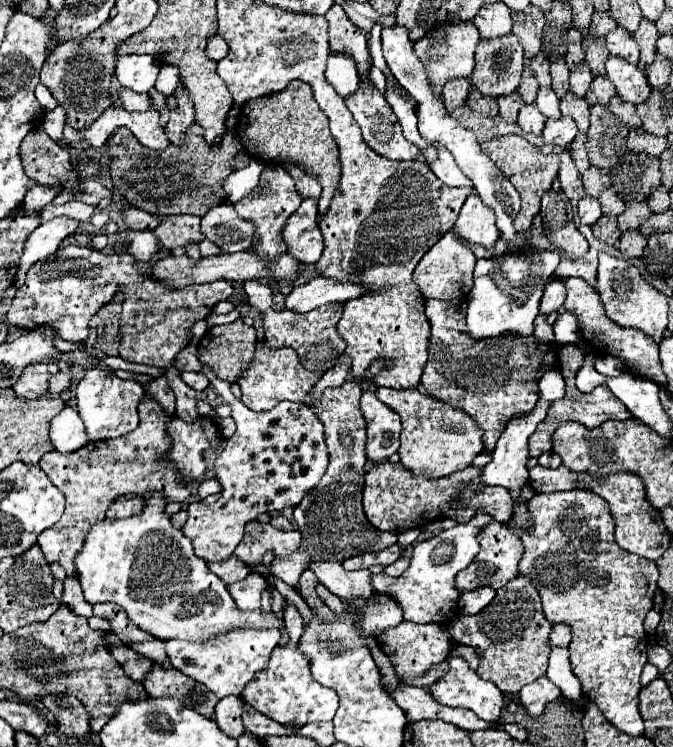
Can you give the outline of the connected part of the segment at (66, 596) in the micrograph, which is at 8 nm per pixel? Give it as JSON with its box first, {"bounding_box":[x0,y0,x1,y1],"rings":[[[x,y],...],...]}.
{"bounding_box":[62,577,92,619],"rings":[[[66,577],[64,579],[62,603],[66,603],[66,607],[70,607],[70,611],[80,615],[80,617],[86,617],[86,619],[92,617],[92,605],[84,599],[82,587],[80,587],[78,579],[74,579],[74,577]]]}

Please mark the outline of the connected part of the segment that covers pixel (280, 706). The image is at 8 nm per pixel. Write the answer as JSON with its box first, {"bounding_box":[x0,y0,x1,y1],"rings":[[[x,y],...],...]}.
{"bounding_box":[242,601,338,725],"rings":[[[284,601],[282,611],[284,611],[284,623],[286,623],[286,631],[290,639],[286,645],[278,645],[272,651],[272,657],[266,669],[258,671],[254,681],[250,681],[250,685],[246,685],[246,689],[242,691],[242,701],[252,705],[256,711],[274,719],[280,725],[288,725],[292,721],[298,725],[306,725],[312,721],[332,721],[338,709],[338,695],[334,693],[334,689],[314,681],[310,673],[310,657],[302,655],[302,651],[298,649],[302,629],[304,629],[304,621],[298,609],[292,603]]]}

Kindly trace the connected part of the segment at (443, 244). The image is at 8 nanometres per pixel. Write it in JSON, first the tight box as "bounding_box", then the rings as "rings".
{"bounding_box":[414,231,476,301],"rings":[[[448,231],[424,257],[422,261],[416,265],[414,269],[414,281],[418,285],[418,289],[422,291],[422,295],[426,299],[442,299],[442,301],[452,301],[458,297],[466,297],[466,293],[470,293],[472,289],[472,271],[474,271],[474,263],[476,257],[472,253],[472,249],[460,239],[456,237],[452,231]]]}

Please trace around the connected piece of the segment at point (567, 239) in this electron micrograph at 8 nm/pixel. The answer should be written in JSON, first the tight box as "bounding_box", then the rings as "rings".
{"bounding_box":[540,189,588,259],"rings":[[[548,189],[542,197],[540,215],[544,233],[558,251],[566,253],[570,259],[578,259],[588,251],[588,241],[574,225],[574,211],[564,193]]]}

